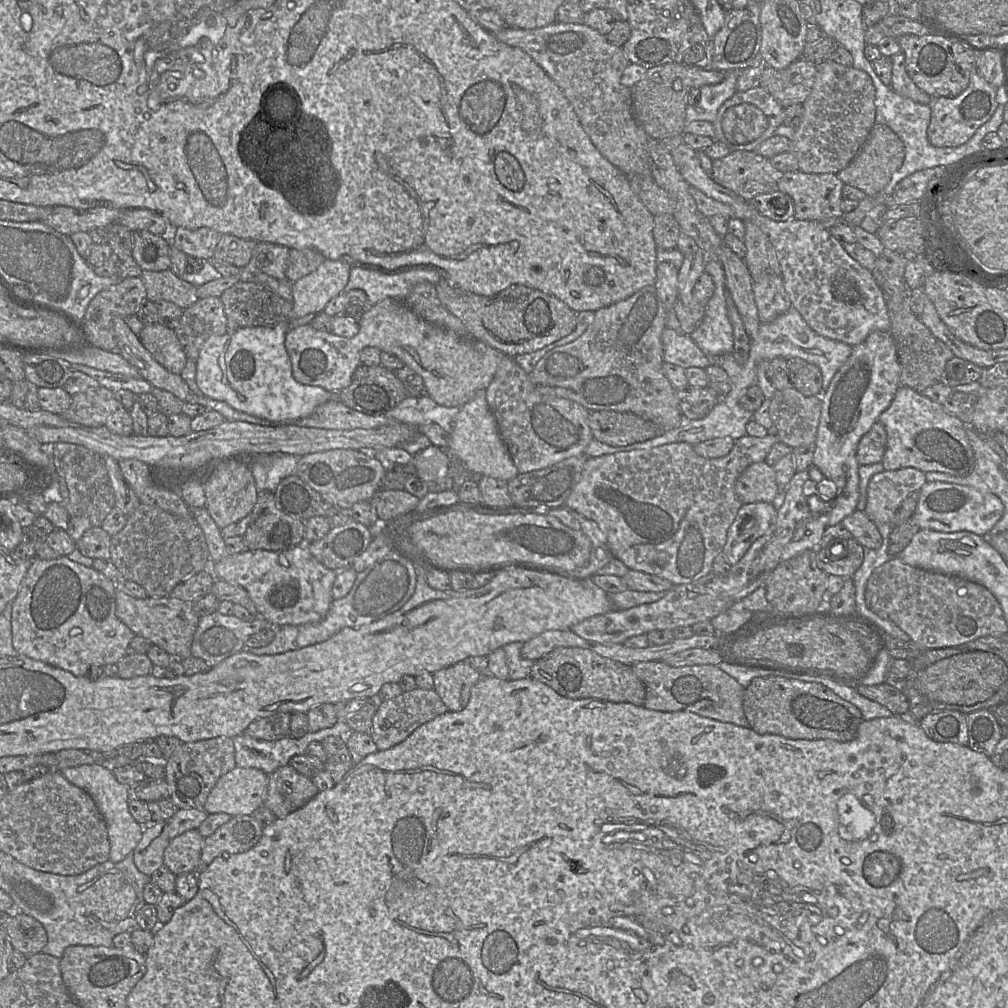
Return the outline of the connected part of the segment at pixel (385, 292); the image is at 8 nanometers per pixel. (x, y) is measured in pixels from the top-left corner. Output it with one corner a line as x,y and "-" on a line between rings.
352,266
344,291
364,290
368,296
368,307
372,307
386,298
403,300
415,285
422,282
436,285
441,277
442,273
435,268
380,271

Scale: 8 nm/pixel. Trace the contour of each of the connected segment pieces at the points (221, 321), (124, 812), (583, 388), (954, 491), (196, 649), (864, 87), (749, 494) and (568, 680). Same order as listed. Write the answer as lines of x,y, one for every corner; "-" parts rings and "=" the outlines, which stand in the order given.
220,297
199,299
184,309
180,321
187,335
184,347
186,357
194,361
198,359
201,348
210,336
228,332
228,320
=
102,763
69,767
59,772
70,783
86,791
96,803
107,826
110,844
109,860
118,863
127,855
133,853
142,838
144,826
135,821
129,812
128,803
132,796
131,790
118,782
112,771
107,769
=
654,285
600,308
581,336
548,351
537,362
530,379
541,394
572,400
590,412
630,412
654,422
664,431
674,429
684,418
677,389
663,371
661,337
667,312
=
927,482
919,490
919,499
912,519
920,529
939,532
969,531
988,538
989,531
1001,519
1004,505
999,497
976,488
945,482
=
215,611
200,617
191,645
191,656
201,658
211,668
243,650
245,641
251,635
271,627
273,625
261,615
244,621
=
830,57
817,64
815,82
809,96
802,103
802,120
789,150
797,158
799,171
837,174
845,169
856,157
876,123
875,96
875,86
866,72
836,63
=
765,460
748,466
738,477
735,489
743,504
778,503
782,495
774,467
767,464
=
579,647
555,648
534,662
530,677
570,699
596,698
614,703
643,706
646,697
645,686
631,666

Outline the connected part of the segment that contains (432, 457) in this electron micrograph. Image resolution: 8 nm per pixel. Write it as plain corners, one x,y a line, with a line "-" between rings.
430,445
413,456
413,465
421,480
442,480
449,468
449,449

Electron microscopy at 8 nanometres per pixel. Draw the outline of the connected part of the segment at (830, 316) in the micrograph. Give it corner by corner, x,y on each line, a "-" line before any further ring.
684,142
671,151
675,166
684,180
706,196
728,204
734,211
734,217
756,224
769,238
778,262
780,275
792,306
800,313
808,326
817,334
837,340
854,347
862,343
872,332
890,332
890,318
884,300
884,294
877,285
871,271
854,260
820,221
798,220
774,221
760,214
757,209
733,191
719,185
700,165
697,151

